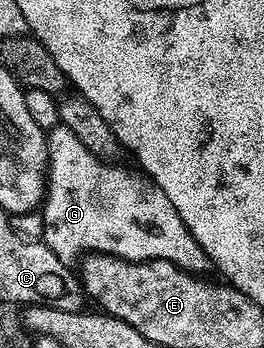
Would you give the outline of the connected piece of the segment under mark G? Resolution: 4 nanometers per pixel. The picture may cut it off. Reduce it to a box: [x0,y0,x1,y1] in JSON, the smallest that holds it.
[41,123,180,264]

